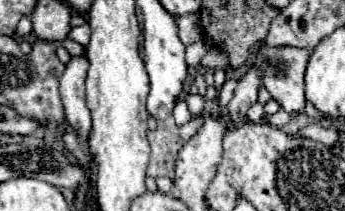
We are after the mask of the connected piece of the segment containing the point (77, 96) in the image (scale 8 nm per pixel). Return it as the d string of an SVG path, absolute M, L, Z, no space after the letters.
M86 56L72 58L66 66L66 72L60 76L60 100L64 104L66 120L76 132L78 138L88 140L92 132L92 120L90 120L90 110L86 108Z

